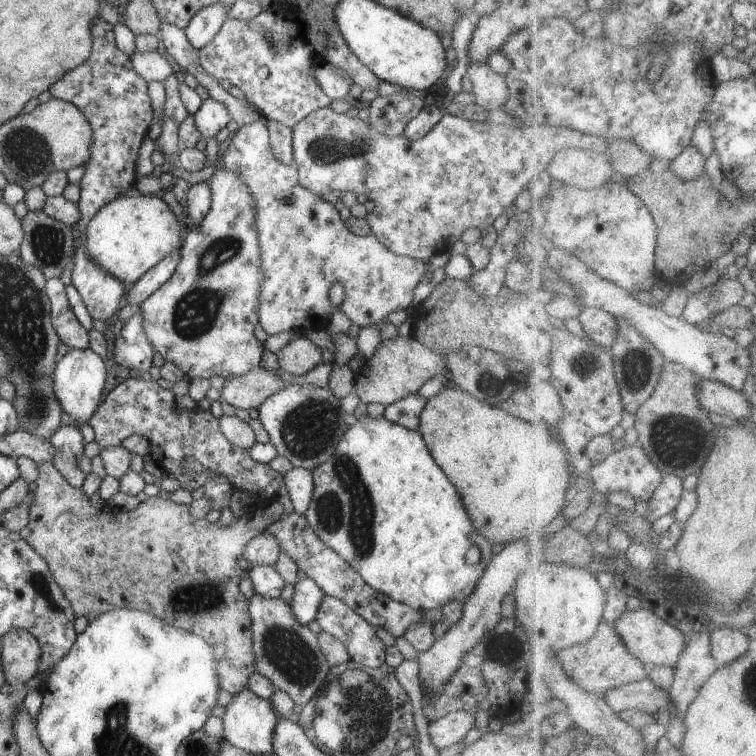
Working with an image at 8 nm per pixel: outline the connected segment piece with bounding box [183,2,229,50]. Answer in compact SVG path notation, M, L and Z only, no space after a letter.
M218 2L199 10L190 19L183 31L194 49L204 48L218 34L223 22L227 19L228 9L229 7Z

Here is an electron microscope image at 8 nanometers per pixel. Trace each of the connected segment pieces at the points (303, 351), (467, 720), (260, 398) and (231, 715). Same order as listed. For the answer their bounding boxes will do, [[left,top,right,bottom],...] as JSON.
[[277,336,327,375],[428,711,476,749],[220,366,287,410],[222,689,280,755]]

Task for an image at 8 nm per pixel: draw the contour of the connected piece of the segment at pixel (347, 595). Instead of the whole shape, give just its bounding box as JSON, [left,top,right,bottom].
[266,513,423,638]

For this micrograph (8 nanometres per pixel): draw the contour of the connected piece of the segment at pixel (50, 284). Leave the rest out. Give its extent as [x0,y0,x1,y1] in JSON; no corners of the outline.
[44,278,89,349]

